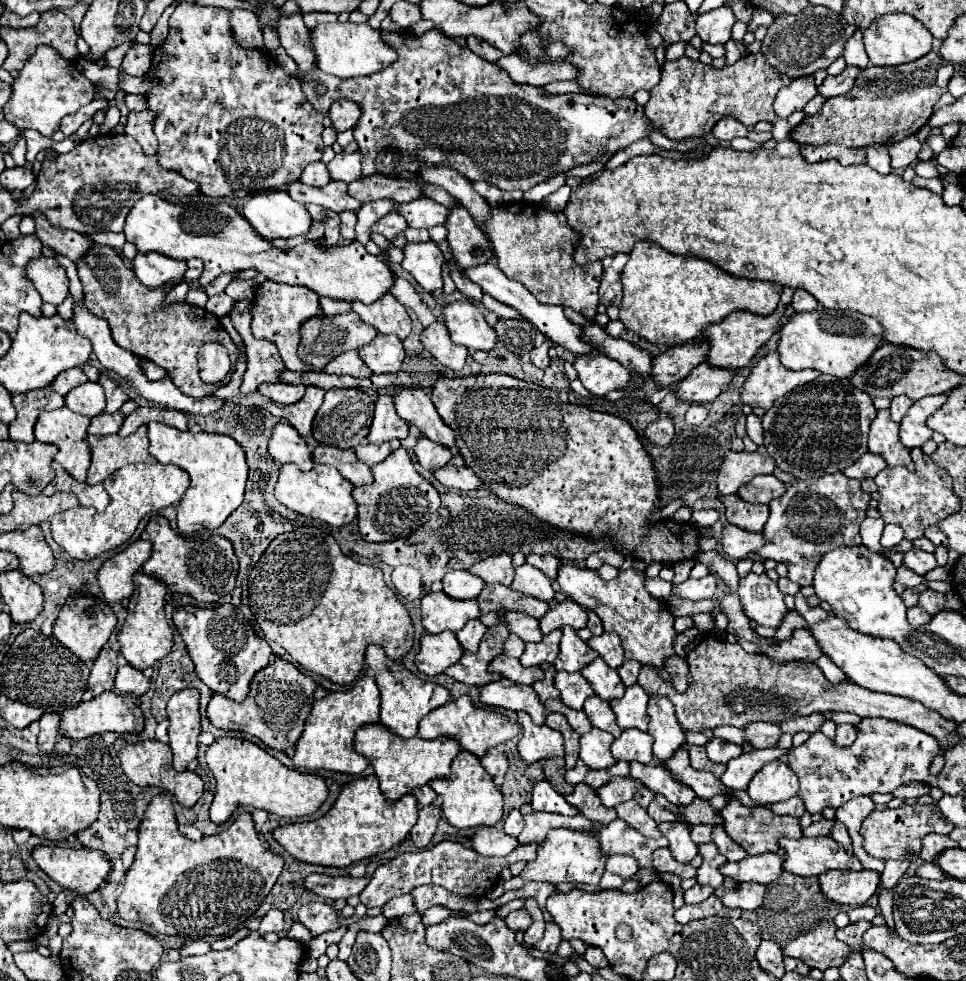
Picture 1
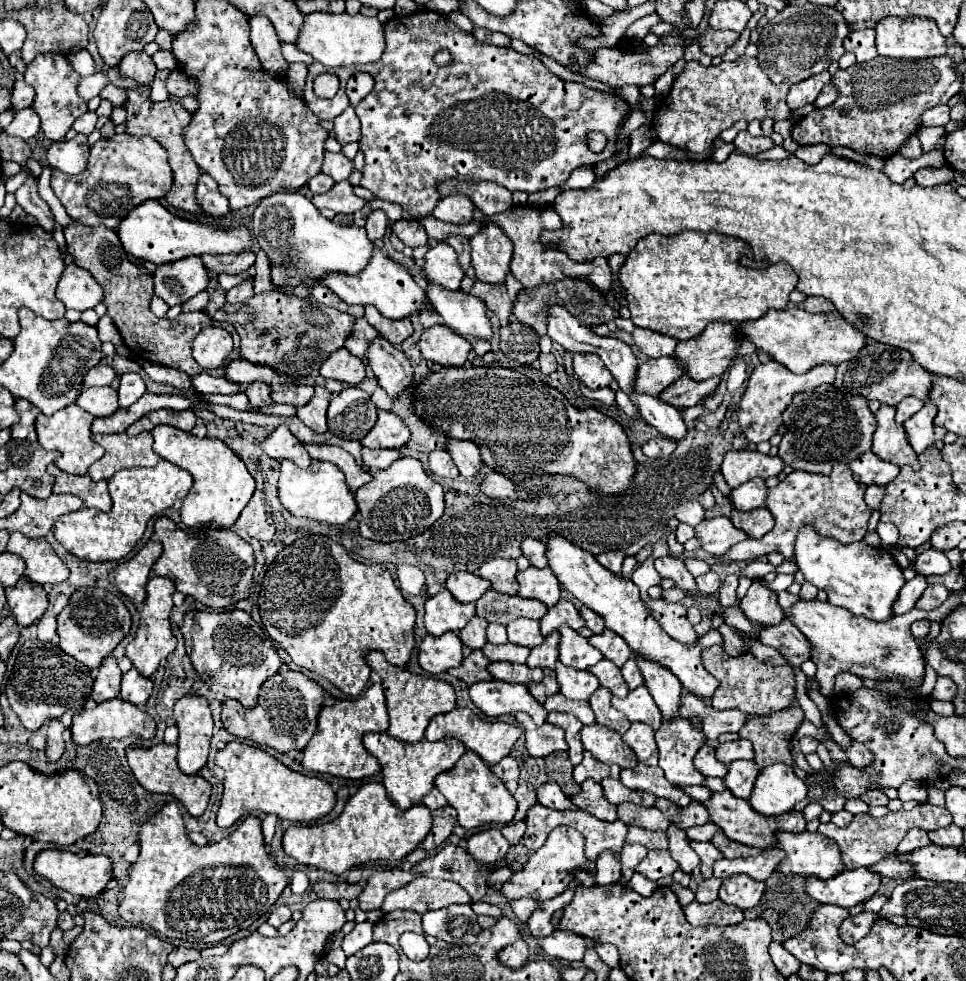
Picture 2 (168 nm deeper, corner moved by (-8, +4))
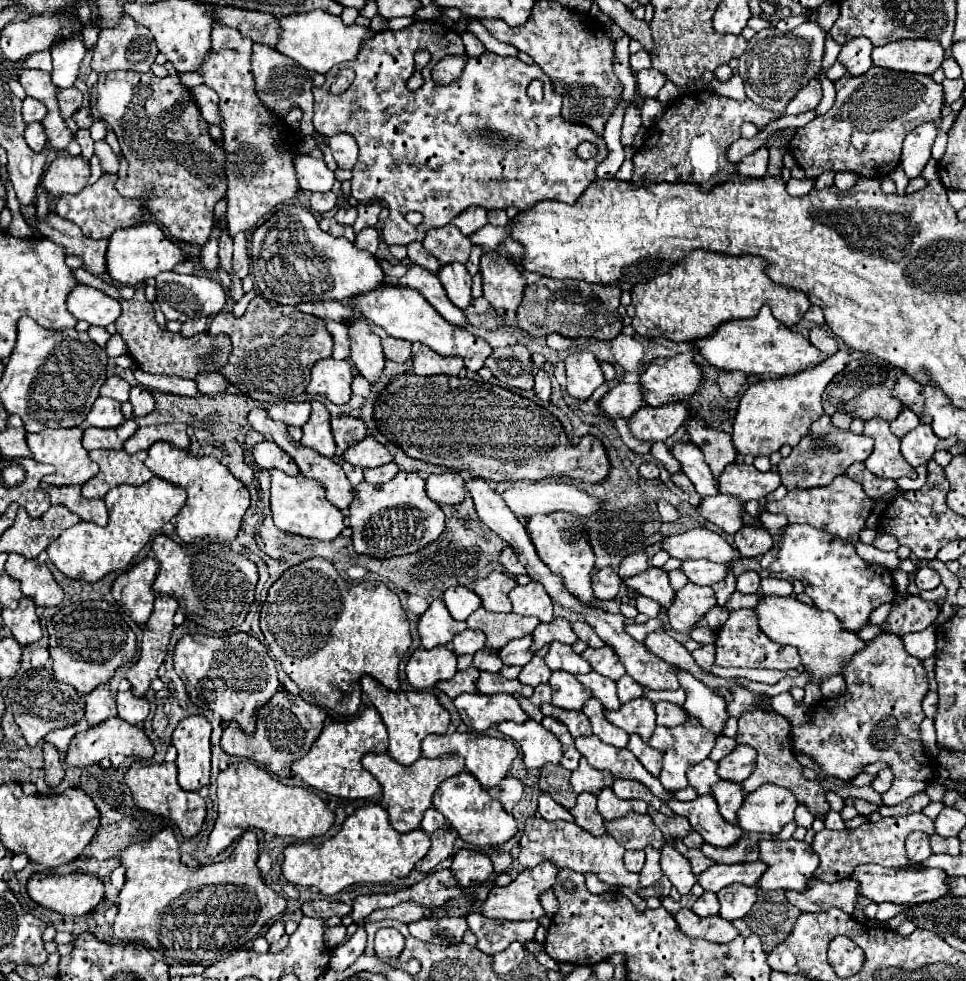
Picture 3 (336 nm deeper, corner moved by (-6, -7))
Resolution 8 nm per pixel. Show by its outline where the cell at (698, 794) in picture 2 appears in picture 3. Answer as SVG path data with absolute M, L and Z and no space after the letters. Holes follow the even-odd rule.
M594 735L578 737L576 749L586 757L588 765L592 765L594 769L602 769L602 771L606 769L618 779L636 779L636 781L644 783L656 797L660 797L666 803L674 799L674 795L670 791L666 791L660 785L660 781L656 777L652 777L628 749L610 747Z

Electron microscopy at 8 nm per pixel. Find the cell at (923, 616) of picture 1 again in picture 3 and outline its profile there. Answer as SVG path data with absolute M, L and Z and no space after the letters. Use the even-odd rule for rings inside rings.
M928 627L920 633L908 633L906 637L902 637L902 641L910 655L914 655L918 659L930 657L930 655L934 655L934 649L936 649L936 629Z

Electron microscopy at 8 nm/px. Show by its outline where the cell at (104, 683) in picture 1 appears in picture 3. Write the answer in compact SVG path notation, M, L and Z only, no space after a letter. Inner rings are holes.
M108 683L98 685L92 693L86 695L86 719L90 725L98 725L116 715L116 703Z

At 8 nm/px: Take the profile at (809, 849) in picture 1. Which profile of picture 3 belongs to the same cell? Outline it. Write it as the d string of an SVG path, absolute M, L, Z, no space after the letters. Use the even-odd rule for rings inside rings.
M760 841L760 859L768 865L760 887L804 891L818 869L818 855L806 841Z

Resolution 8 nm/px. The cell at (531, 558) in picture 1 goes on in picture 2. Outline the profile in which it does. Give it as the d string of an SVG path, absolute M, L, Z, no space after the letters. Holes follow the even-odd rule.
M526 538L520 542L520 550L522 550L522 556L526 556L530 560L532 566L536 568L544 568L548 566L546 562L546 546L534 538Z

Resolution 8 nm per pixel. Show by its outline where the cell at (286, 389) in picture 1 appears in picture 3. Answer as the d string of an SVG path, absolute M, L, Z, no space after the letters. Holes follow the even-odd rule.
M304 401L304 403L276 403L276 405L268 407L268 415L274 421L302 427L310 417L310 403L308 401Z

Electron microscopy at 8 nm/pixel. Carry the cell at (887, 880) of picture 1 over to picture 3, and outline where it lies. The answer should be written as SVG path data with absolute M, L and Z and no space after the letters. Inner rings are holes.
M910 833L906 837L906 853L908 853L908 861L918 865L922 861L926 861L930 855L932 855L932 849L930 849L930 843L928 843L928 835L926 833Z

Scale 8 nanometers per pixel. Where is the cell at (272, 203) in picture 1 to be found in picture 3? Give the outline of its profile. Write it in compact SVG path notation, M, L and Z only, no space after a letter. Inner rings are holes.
M282 205L250 239L252 277L262 297L298 305L304 301L344 301L384 283L384 271L372 253L358 249L346 237L332 237L318 227L312 211Z

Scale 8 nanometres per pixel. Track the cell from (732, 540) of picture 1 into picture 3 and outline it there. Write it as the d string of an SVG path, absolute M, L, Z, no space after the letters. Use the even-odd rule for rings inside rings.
M696 527L680 535L666 537L662 541L662 549L666 549L672 557L678 559L710 559L714 563L732 563L740 559L738 549L734 549L724 535L714 533L706 527Z

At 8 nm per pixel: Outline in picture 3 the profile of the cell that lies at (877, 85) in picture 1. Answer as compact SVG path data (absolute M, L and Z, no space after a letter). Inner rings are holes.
M870 67L864 75L858 77L846 73L844 77L834 81L834 85L836 101L832 109L826 115L810 121L802 129L796 129L788 143L788 151L794 155L796 163L806 171L806 177L818 177L824 171L854 171L856 175L872 179L882 179L890 175L898 167L904 137L920 123L940 119L944 107L944 87L934 83L930 75L894 73L890 69Z

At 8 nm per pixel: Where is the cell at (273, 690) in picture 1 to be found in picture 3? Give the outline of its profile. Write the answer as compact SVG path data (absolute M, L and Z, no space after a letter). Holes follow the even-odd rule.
M282 689L258 711L256 731L252 735L244 733L240 725L234 721L234 723L228 723L228 727L224 729L220 745L230 755L258 761L278 777L290 777L290 765L296 759L302 759L310 751L312 743L318 739L322 731L324 719L326 719L326 711L322 707L306 703L302 697Z

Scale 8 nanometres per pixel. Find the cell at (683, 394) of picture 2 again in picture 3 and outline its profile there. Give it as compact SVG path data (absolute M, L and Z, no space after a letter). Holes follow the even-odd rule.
M670 403L662 407L644 405L630 417L630 429L642 441L666 441L688 417L688 403Z

